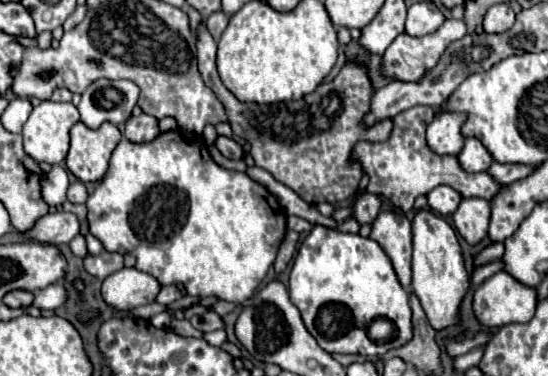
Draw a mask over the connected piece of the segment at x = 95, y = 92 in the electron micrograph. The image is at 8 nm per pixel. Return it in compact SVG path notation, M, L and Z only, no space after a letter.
M107 80L93 82L81 96L79 114L81 122L97 130L103 122L121 124L131 116L133 106L139 98L139 86L131 80Z

